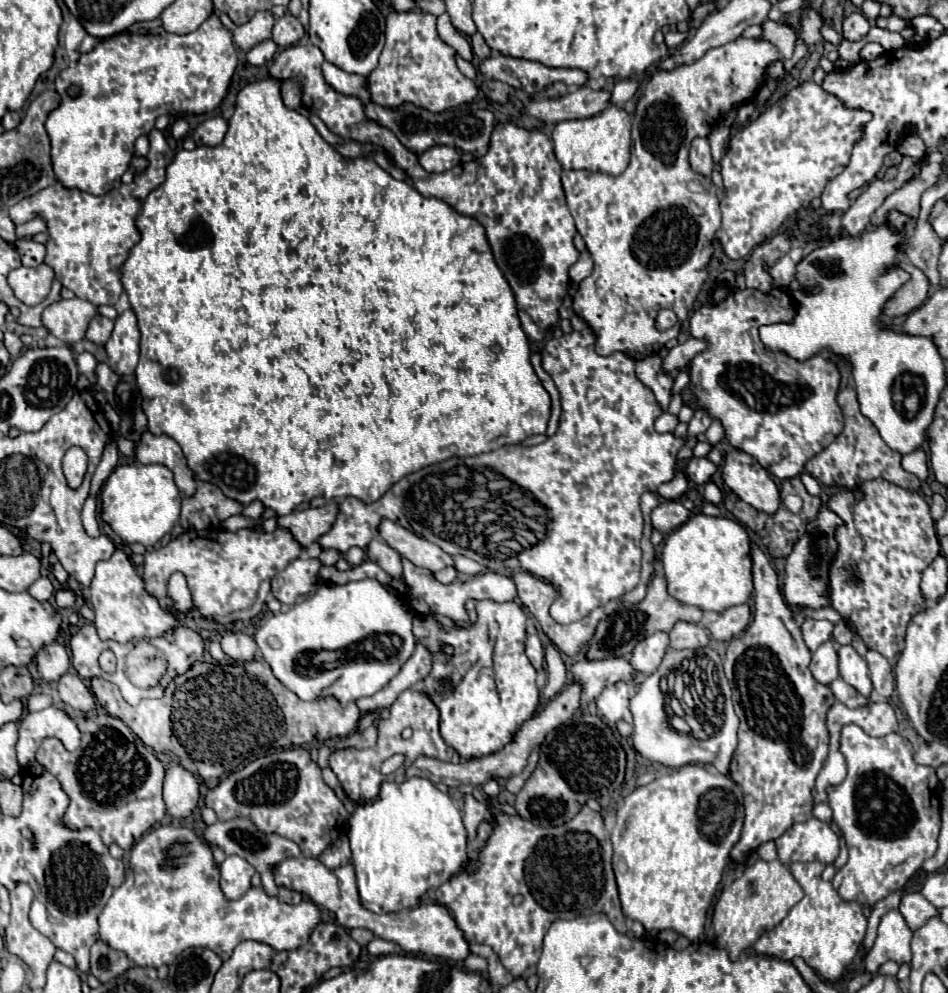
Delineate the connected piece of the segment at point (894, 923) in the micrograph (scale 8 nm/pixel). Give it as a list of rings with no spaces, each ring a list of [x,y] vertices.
[[[896,908],[890,910],[886,916],[882,916],[876,942],[864,960],[866,972],[876,974],[878,968],[888,960],[894,960],[898,964],[910,962],[912,960],[910,940],[912,940],[912,930],[904,922],[900,910]]]

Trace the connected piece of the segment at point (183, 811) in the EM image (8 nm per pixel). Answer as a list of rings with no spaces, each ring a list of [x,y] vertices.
[[[170,756],[164,776],[164,802],[172,818],[188,818],[200,800],[200,784],[196,776],[180,764],[178,756]]]

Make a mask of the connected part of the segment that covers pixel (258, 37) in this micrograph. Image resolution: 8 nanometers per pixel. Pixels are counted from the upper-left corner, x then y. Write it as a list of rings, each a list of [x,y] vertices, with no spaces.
[[[256,12],[250,22],[232,28],[236,46],[240,50],[248,52],[250,48],[260,44],[262,40],[268,40],[272,34],[272,24],[274,24],[274,18],[270,12]]]

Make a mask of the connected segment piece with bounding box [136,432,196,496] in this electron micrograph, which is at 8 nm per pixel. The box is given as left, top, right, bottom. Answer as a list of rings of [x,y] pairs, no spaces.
[[[146,432],[142,440],[136,444],[136,460],[142,464],[164,464],[174,472],[178,488],[192,496],[196,492],[196,478],[194,472],[186,464],[186,456],[182,448],[168,436],[154,436]]]

